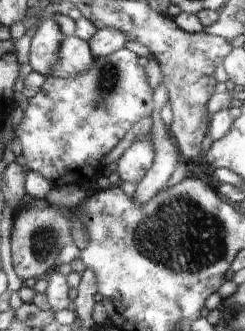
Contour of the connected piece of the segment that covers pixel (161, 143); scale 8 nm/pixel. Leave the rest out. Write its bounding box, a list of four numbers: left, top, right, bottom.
[132,82,182,203]

